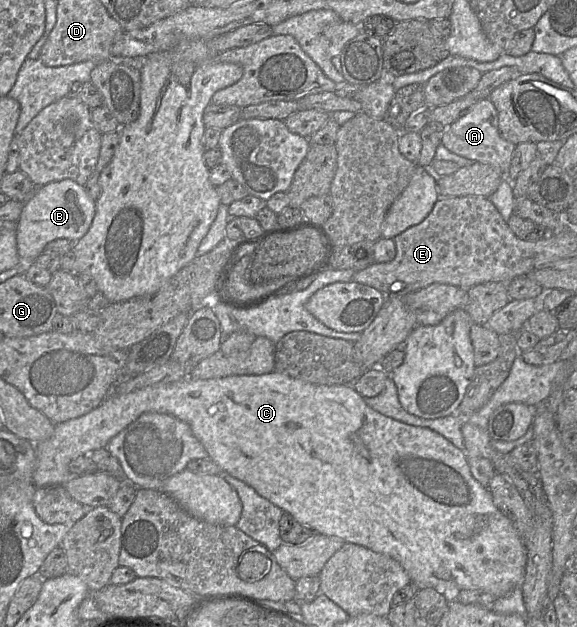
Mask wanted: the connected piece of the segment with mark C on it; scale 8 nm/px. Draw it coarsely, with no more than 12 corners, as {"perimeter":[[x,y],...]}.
{"perimeter":[[272,371],[110,393],[36,488],[143,413],[317,534],[457,600],[525,580],[466,453]]}

